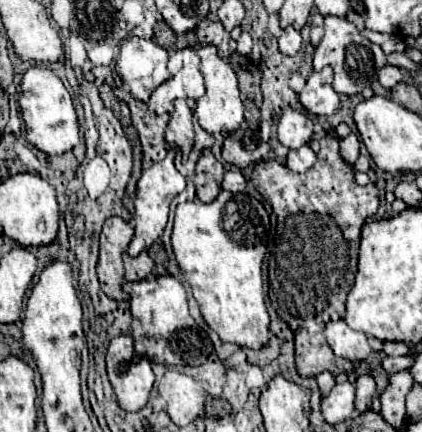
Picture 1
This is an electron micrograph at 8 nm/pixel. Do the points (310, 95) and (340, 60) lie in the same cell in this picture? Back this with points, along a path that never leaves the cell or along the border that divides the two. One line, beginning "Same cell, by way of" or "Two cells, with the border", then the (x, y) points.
Two cells, with the border (314, 71), (321, 71), (324, 67), (331, 65), (331, 68), (333, 68), (332, 85), (334, 91), (337, 91), (340, 95)

